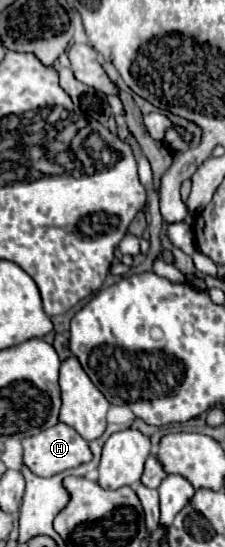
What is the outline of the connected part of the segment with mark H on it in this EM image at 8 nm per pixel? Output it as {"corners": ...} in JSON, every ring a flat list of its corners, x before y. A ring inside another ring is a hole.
{"corners":[[62,422,36,436,24,438,22,448,22,462,36,476,54,476,92,460,88,442]]}

